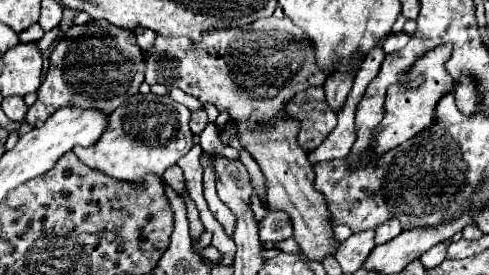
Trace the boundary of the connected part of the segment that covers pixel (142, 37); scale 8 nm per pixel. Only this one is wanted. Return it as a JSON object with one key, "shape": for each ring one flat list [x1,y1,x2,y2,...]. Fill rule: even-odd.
{"shape":[[133,29,133,35,135,35,135,41,141,49,147,49,155,37,155,33,151,29]]}

